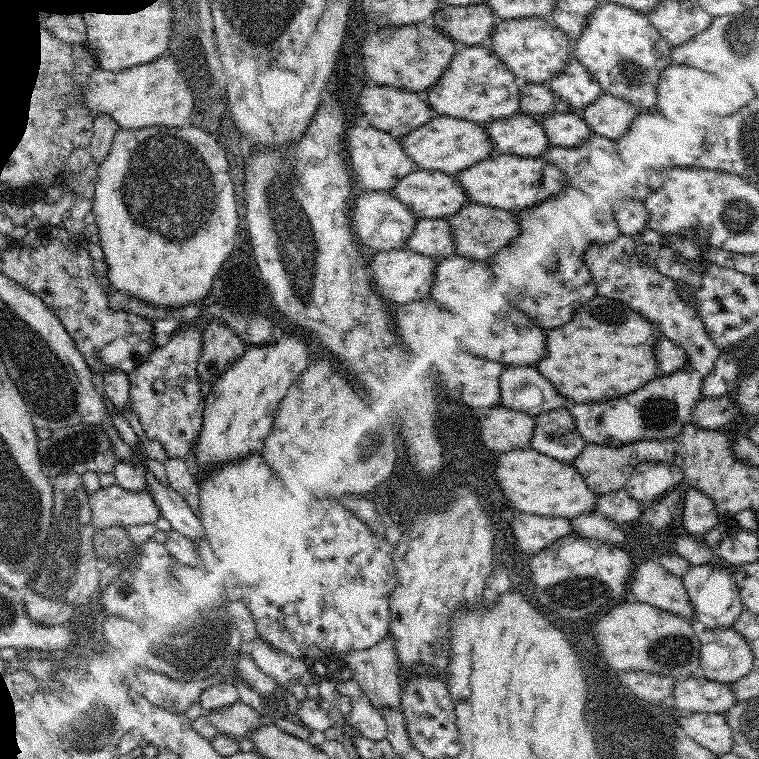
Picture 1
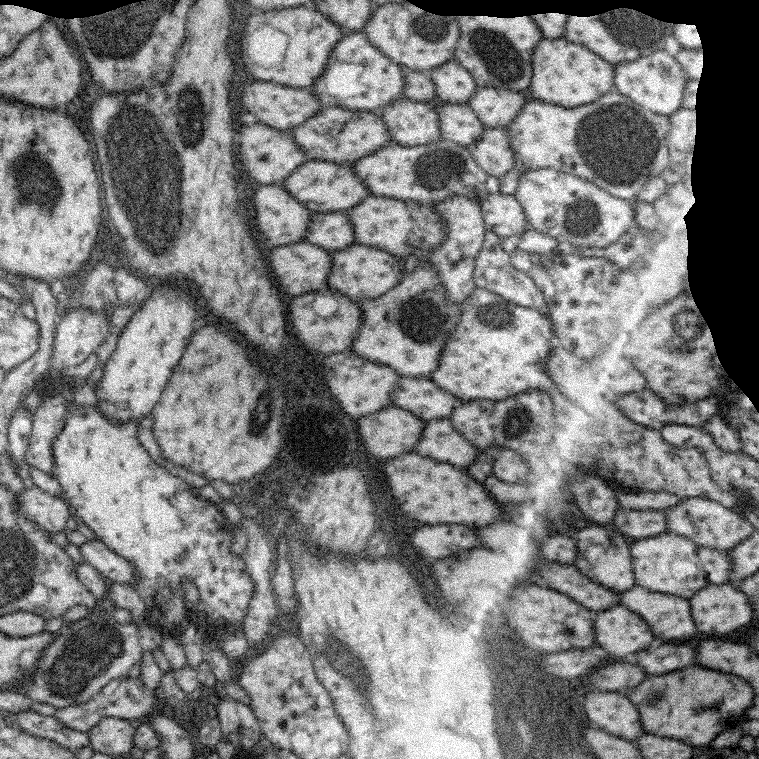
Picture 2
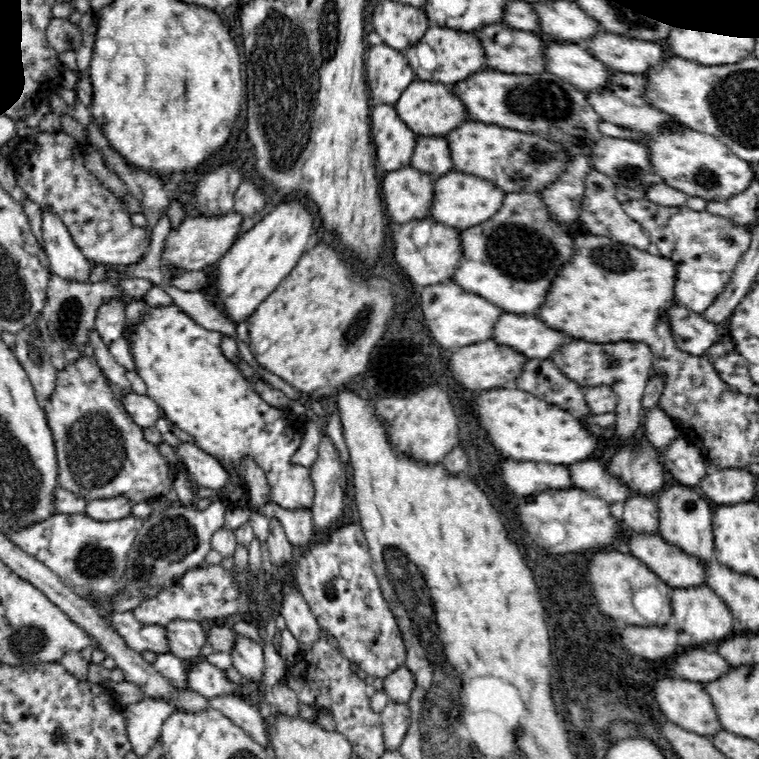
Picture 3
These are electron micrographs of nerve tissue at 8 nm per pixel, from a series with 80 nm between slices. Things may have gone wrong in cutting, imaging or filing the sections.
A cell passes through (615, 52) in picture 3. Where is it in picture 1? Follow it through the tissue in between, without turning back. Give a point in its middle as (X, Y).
(611, 117)

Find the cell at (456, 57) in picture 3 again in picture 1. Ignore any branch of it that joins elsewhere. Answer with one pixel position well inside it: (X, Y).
(446, 145)

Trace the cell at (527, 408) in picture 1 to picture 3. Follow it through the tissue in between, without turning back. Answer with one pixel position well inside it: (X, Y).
(524, 333)

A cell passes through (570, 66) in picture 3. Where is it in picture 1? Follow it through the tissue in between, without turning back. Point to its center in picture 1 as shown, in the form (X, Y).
(564, 130)

